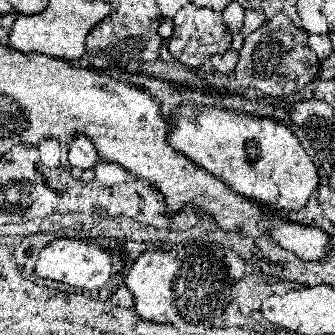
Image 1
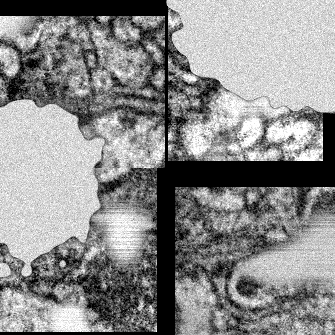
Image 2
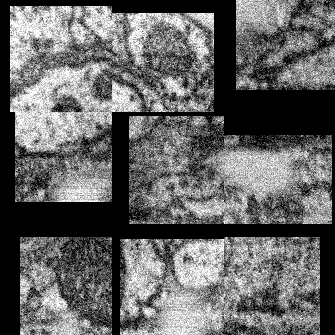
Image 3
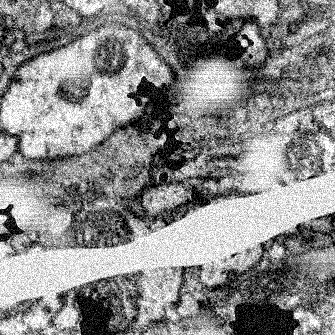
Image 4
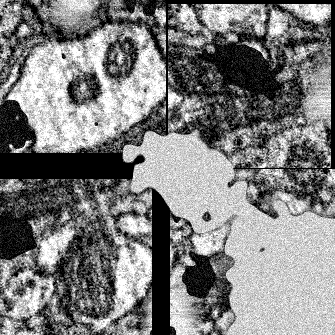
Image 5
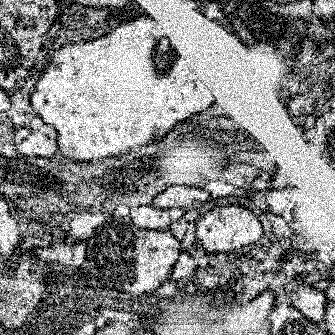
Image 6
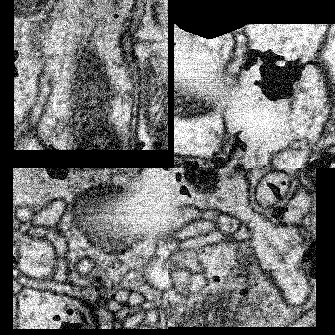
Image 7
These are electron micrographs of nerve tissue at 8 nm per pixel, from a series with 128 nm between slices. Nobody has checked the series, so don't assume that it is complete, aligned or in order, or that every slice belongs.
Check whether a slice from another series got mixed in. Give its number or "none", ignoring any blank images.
7

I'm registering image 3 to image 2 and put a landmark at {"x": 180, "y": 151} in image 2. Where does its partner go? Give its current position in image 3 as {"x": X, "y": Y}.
{"x": 173, "y": 146}

